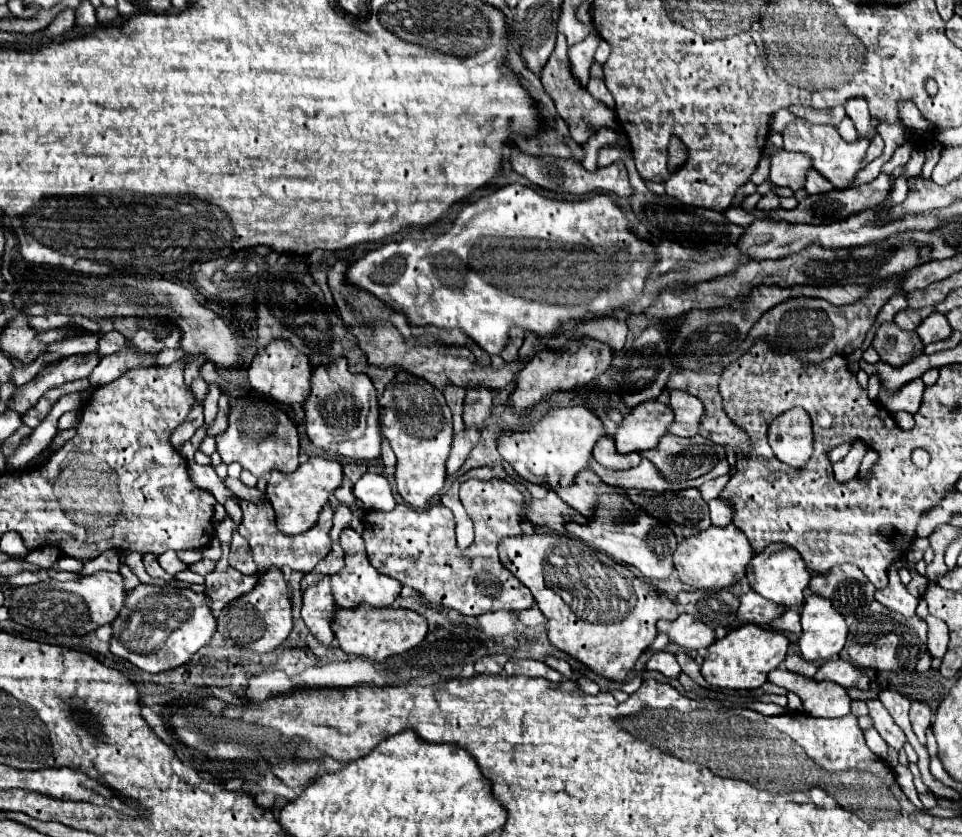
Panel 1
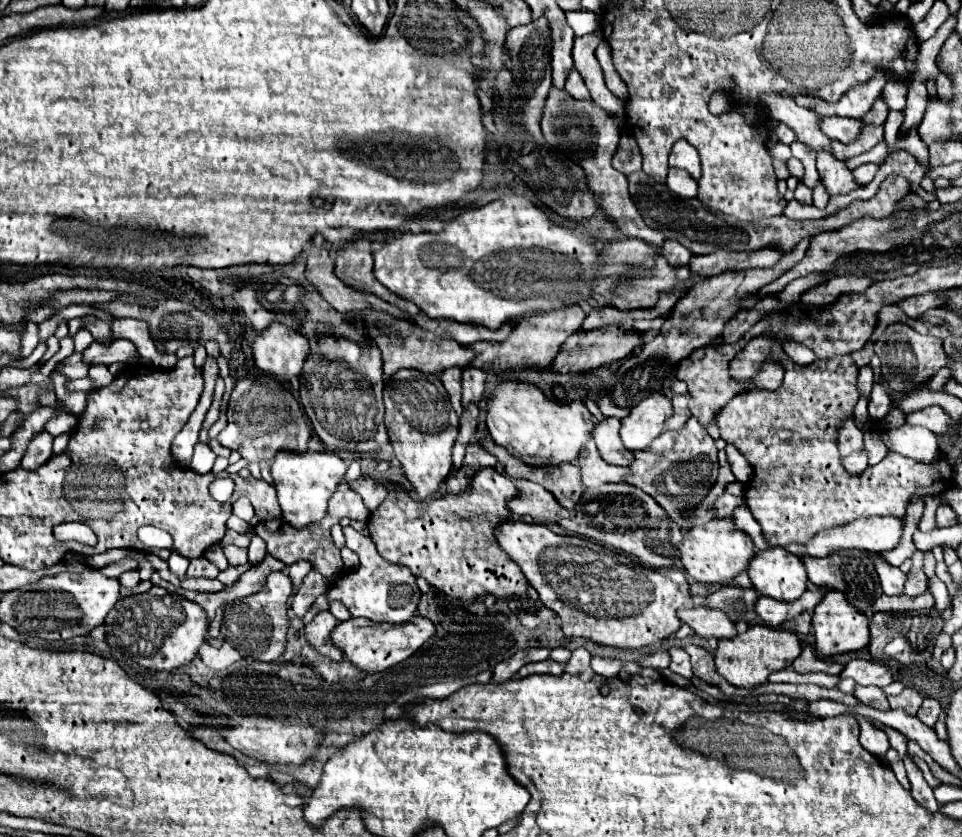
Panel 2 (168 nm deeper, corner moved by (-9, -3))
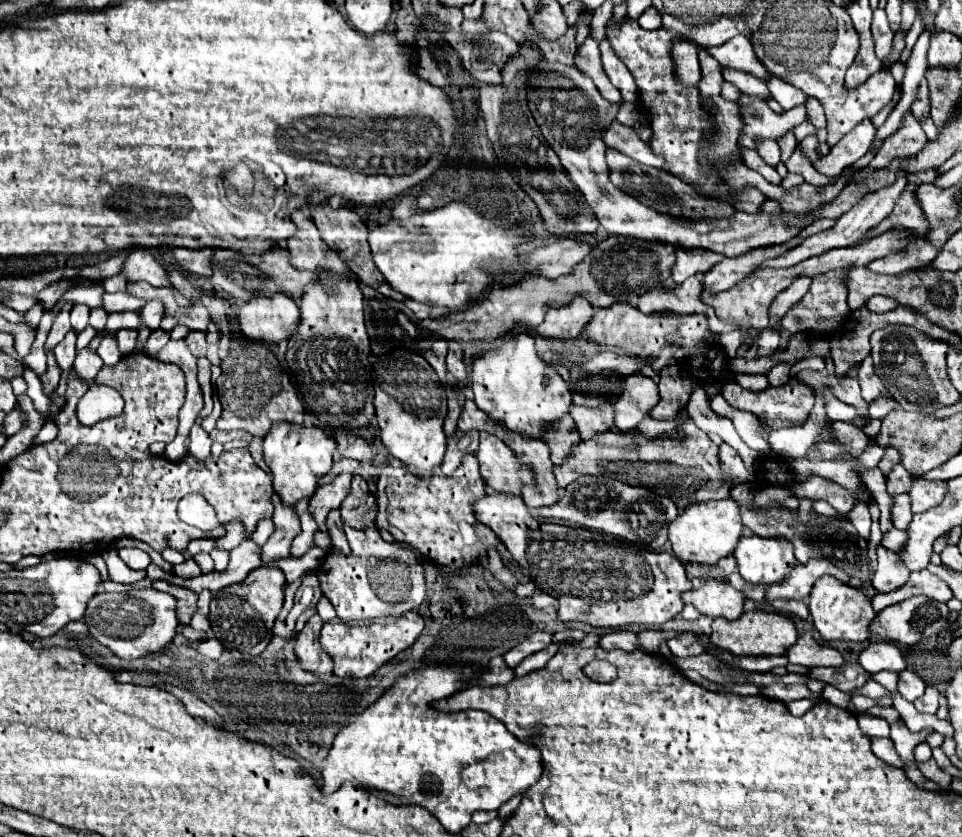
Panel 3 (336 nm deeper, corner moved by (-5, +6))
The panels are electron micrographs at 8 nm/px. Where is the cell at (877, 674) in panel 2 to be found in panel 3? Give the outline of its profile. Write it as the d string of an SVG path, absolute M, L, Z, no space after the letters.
M879 641L879 643L871 643L861 655L859 655L859 663L865 671L869 673L877 673L877 671L893 671L893 673L901 673L907 667L905 655L901 653L901 649L891 643L891 641Z

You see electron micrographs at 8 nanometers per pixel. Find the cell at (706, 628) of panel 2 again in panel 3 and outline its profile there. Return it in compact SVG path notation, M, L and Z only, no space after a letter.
M707 579L701 587L685 591L681 595L683 603L691 603L703 615L711 617L725 617L729 621L737 619L743 613L745 597L741 591L735 591L723 579Z

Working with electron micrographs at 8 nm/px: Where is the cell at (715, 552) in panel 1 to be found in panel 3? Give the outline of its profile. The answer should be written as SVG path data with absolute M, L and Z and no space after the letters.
M733 499L691 503L669 523L669 541L673 545L673 553L683 563L717 563L719 559L733 553L741 535L743 523L739 515L739 505Z

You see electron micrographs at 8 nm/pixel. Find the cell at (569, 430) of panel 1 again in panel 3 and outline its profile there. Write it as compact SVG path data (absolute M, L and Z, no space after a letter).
M527 333L509 335L509 341L499 341L497 347L483 349L471 359L471 389L475 393L475 403L481 411L485 411L491 419L501 421L501 425L509 431L523 433L527 437L539 439L543 435L543 425L559 419L571 407L571 391L567 383L559 377L555 369L551 369L535 351L535 337Z

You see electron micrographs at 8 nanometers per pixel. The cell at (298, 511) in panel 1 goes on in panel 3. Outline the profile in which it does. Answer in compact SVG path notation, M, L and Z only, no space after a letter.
M273 423L271 431L263 439L263 457L273 475L273 489L281 495L285 505L295 505L303 497L311 497L317 489L319 477L323 477L331 465L337 443L319 427L303 427L293 423Z

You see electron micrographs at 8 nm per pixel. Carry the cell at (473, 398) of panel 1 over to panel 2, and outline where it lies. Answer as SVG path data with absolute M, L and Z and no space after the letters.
M463 368L463 404L465 408L469 404L479 406L485 392L485 380L487 374L477 368Z

